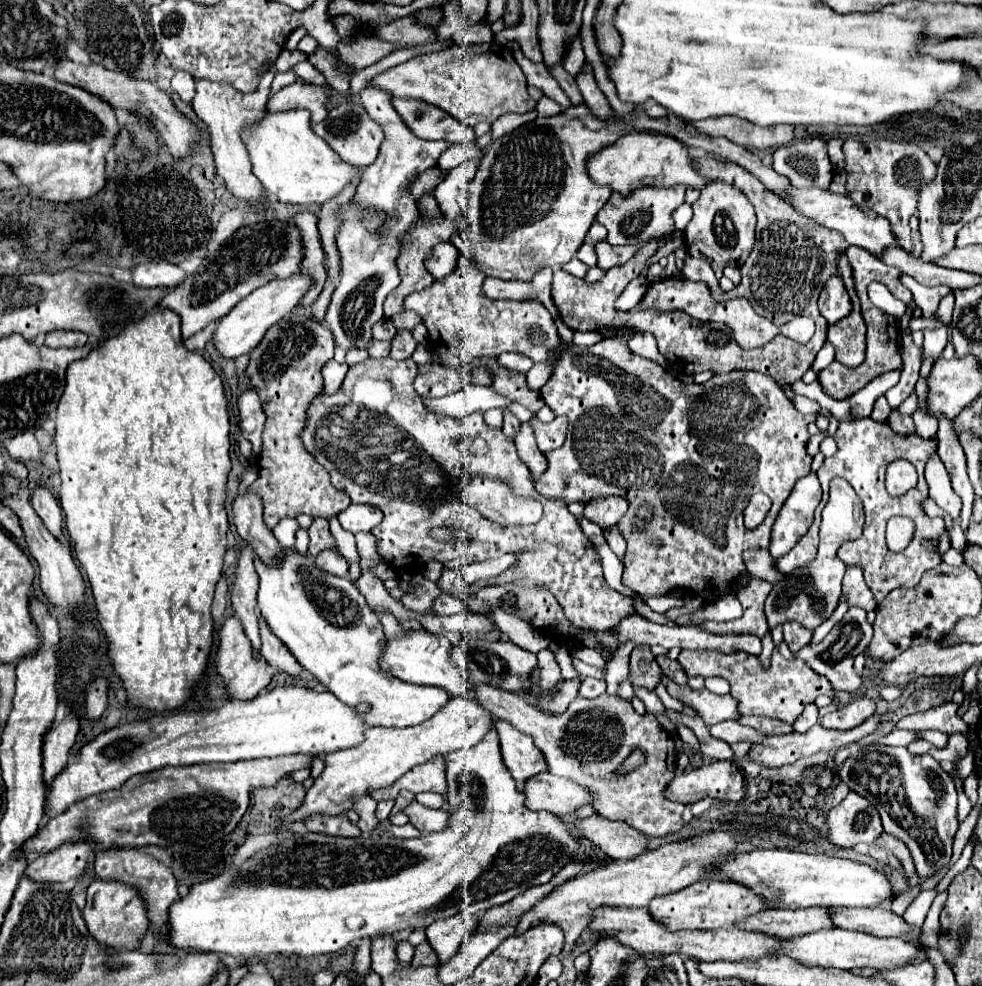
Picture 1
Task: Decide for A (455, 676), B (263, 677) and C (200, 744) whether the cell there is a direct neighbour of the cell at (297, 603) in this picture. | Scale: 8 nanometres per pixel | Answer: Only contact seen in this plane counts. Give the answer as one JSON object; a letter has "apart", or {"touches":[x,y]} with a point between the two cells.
{"A":{"touches":[404,680]},"B":"apart","C":{"touches":[351,706]}}

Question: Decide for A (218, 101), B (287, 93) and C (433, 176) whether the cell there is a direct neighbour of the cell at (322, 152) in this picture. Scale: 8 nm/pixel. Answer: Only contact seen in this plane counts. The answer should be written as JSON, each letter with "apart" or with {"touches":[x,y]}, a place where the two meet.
{"A":{"touches":[247,152]},"B":{"touches":[291,110]},"C":"apart"}

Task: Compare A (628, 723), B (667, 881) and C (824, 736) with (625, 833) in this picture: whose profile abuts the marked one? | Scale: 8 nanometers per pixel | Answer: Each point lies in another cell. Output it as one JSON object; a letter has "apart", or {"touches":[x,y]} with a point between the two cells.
{"A":{"touches":[623,823]},"B":{"touches":[628,858]},"C":"apart"}

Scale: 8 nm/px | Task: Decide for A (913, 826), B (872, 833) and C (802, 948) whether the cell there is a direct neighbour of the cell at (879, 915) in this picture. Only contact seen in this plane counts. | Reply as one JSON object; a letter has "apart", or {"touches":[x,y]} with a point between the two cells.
{"A":"apart","B":"apart","C":{"touches":[866,932]}}

